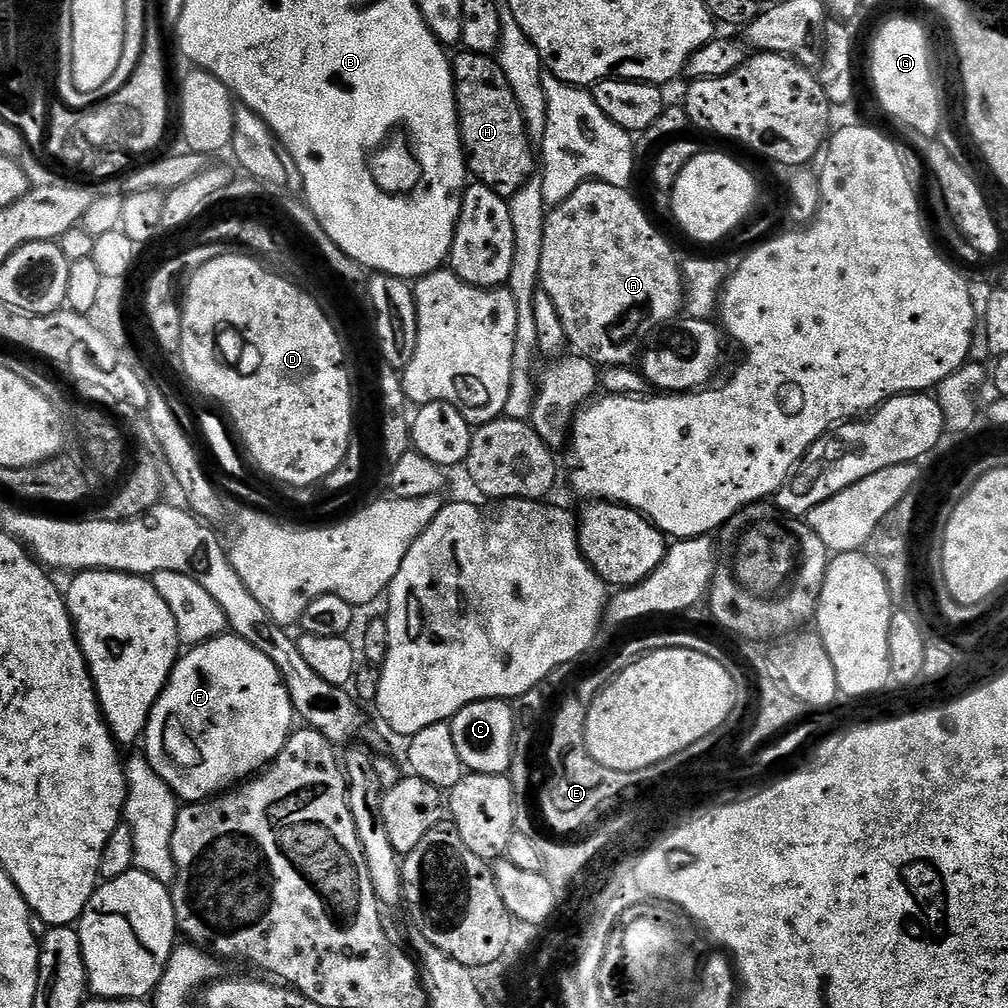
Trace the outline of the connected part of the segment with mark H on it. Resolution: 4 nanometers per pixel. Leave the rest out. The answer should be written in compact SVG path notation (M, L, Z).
M460 50L457 56L453 55L451 62L456 82L456 121L460 124L460 144L464 148L464 163L468 166L471 179L485 184L494 190L494 194L505 198L518 194L518 190L522 190L522 186L533 179L538 164L534 159L534 141L528 136L518 98L514 98L514 90L510 90L510 82L506 82L502 66L492 56L467 50Z

